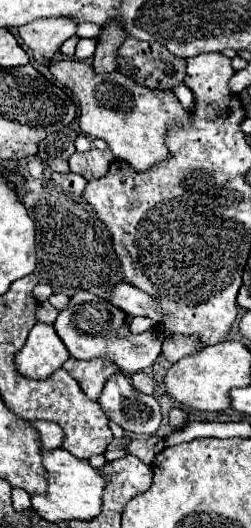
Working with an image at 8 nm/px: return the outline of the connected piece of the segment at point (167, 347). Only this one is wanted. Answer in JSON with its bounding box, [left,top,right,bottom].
[162,336,202,363]

